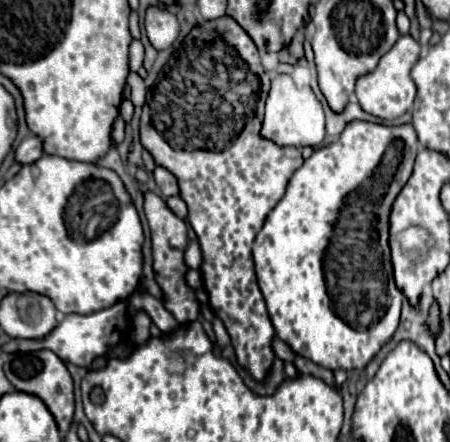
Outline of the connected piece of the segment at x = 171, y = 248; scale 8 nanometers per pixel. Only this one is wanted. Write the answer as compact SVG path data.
M145 192L143 210L151 228L151 250L153 250L153 270L155 280L159 282L165 294L165 308L177 318L179 324L193 322L199 314L199 302L195 300L195 292L185 284L187 266L183 264L183 252L187 246L187 226L181 218L177 218L171 208L167 206L165 198L157 196L155 192Z

